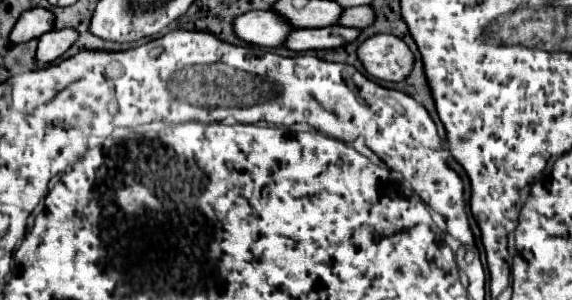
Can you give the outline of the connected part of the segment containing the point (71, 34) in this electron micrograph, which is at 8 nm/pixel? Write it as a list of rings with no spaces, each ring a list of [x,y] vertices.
[[[62,28],[62,30],[50,30],[40,36],[40,44],[36,50],[36,56],[40,62],[48,64],[62,56],[78,38],[76,28]]]

